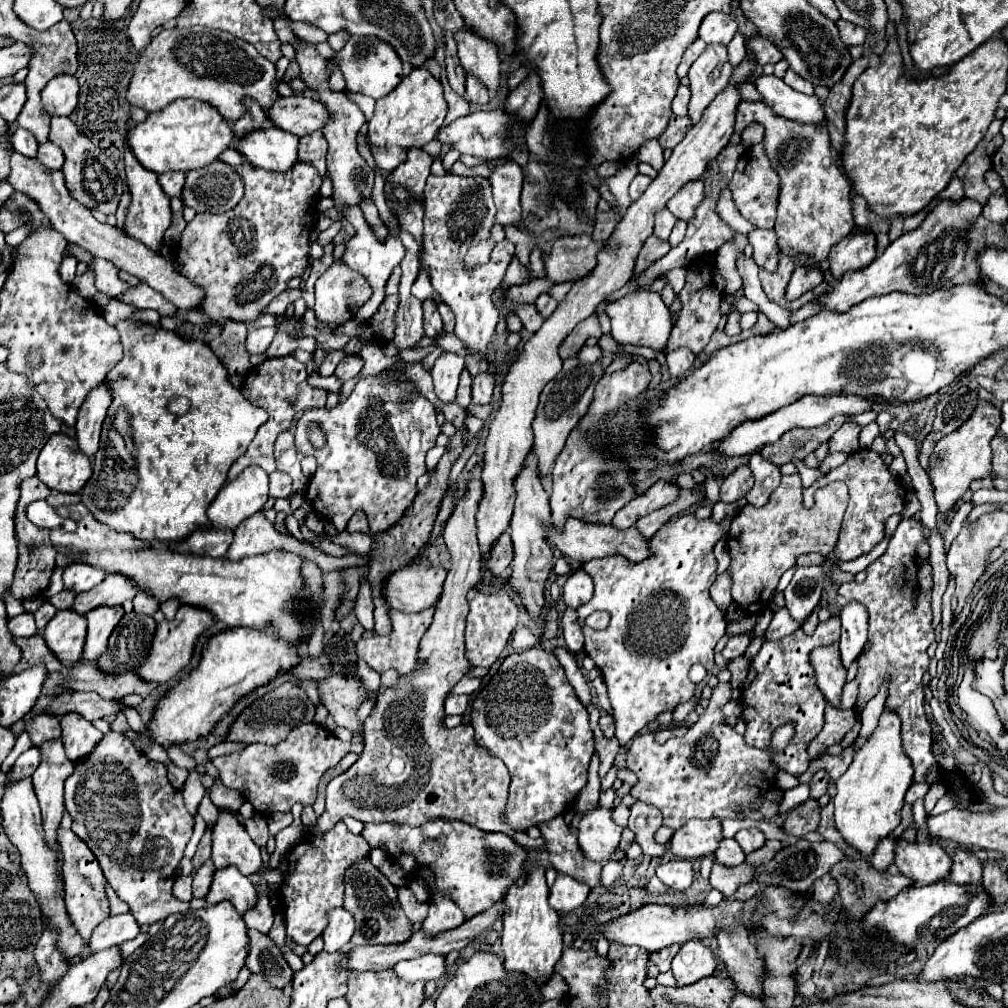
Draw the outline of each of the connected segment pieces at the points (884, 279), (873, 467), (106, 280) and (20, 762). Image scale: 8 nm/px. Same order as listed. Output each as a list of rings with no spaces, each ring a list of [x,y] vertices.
[[[963,199],[961,203],[941,201],[915,231],[903,233],[899,239],[895,239],[869,267],[845,273],[843,279],[817,301],[829,311],[847,313],[853,305],[869,297],[887,295],[891,291],[919,295],[941,289],[961,271],[965,255],[965,233],[973,223],[973,217],[981,215],[981,211],[983,205],[973,199]]]
[[[857,449],[849,453],[847,461],[835,469],[831,469],[823,479],[813,483],[803,491],[803,503],[814,502],[814,493],[820,487],[825,487],[833,481],[843,481],[849,487],[849,507],[843,517],[839,541],[835,547],[835,555],[841,561],[853,561],[865,553],[869,553],[883,537],[885,537],[885,521],[893,513],[901,513],[905,507],[907,489],[899,477],[891,475],[881,455],[871,449]]]
[[[95,259],[93,269],[95,269],[95,277],[97,277],[97,281],[95,281],[97,289],[101,293],[109,295],[111,299],[121,299],[121,295],[131,289],[129,283],[125,283],[125,281],[119,279],[117,267],[115,265],[109,265],[109,261]]]
[[[31,747],[29,751],[25,751],[17,759],[17,763],[13,765],[11,773],[7,775],[7,781],[21,781],[21,779],[33,777],[33,773],[35,773],[35,769],[37,769],[39,763],[41,763],[41,753],[39,753],[37,747]]]

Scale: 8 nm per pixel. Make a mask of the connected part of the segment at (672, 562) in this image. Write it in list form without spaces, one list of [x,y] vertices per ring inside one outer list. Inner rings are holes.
[[[689,513],[689,515],[681,515],[681,517],[673,519],[673,521],[667,521],[667,523],[655,533],[655,537],[649,541],[649,543],[653,545],[653,557],[649,557],[649,561],[631,563],[631,561],[625,561],[625,557],[607,557],[605,561],[589,561],[589,563],[583,565],[583,569],[585,569],[585,571],[593,577],[593,581],[595,581],[595,595],[593,595],[593,599],[591,599],[589,603],[585,603],[585,605],[581,605],[581,607],[577,609],[579,621],[585,621],[585,617],[591,615],[593,611],[607,611],[607,613],[611,615],[611,621],[609,621],[609,625],[607,625],[607,629],[605,629],[603,633],[595,633],[595,629],[585,627],[585,625],[583,625],[583,631],[585,631],[585,653],[587,653],[587,655],[595,661],[595,665],[599,667],[599,671],[601,671],[601,675],[603,675],[603,681],[605,681],[605,685],[607,685],[607,691],[609,691],[609,699],[611,699],[611,705],[613,705],[613,711],[615,711],[615,727],[617,727],[617,729],[615,729],[615,737],[619,739],[621,747],[625,747],[647,723],[655,721],[655,717],[657,717],[659,713],[663,713],[663,711],[673,711],[679,703],[685,703],[685,701],[689,701],[689,699],[695,695],[695,683],[689,679],[689,669],[691,669],[691,665],[701,663],[709,673],[711,673],[711,669],[715,667],[715,661],[713,661],[713,647],[715,647],[717,641],[725,635],[727,619],[725,619],[725,615],[723,615],[721,611],[717,611],[717,605],[713,605],[713,599],[709,597],[709,587],[711,587],[711,583],[715,581],[715,569],[717,569],[717,561],[715,561],[715,557],[713,557],[713,547],[715,547],[715,543],[717,543],[723,535],[725,535],[723,527],[721,527],[719,523],[715,523],[713,519],[703,519],[703,521],[699,521],[699,519],[695,519],[693,513]],[[637,609],[639,609],[639,633],[627,633],[627,631],[629,631],[629,619],[631,619],[631,615],[633,615]]]

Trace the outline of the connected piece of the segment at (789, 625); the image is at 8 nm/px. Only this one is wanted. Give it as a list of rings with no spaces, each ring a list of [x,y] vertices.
[[[783,607],[783,609],[779,609],[779,611],[773,615],[773,621],[771,621],[769,629],[767,629],[767,639],[787,637],[787,635],[791,635],[793,631],[801,629],[801,625],[803,625],[803,621],[795,621],[795,619],[789,615],[789,611]]]

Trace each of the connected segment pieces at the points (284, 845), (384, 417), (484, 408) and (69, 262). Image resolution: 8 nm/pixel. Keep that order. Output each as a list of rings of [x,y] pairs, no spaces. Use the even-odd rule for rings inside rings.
[[[296,803],[293,805],[291,811],[293,815],[292,824],[281,830],[275,837],[275,851],[270,856],[269,860],[269,869],[275,869],[280,858],[291,848],[293,847],[300,838],[305,834],[306,829],[301,822],[301,812],[304,806],[301,803]]]
[[[383,371],[375,377],[361,379],[353,393],[347,397],[347,401],[339,403],[335,409],[309,409],[303,413],[303,417],[297,421],[295,429],[295,445],[303,455],[313,455],[317,459],[317,471],[313,473],[309,487],[307,487],[307,501],[319,513],[325,521],[331,521],[337,531],[345,531],[349,519],[357,509],[363,509],[369,519],[369,527],[373,533],[381,533],[405,513],[409,507],[409,501],[417,495],[417,479],[427,471],[425,467],[425,455],[431,447],[435,447],[435,439],[439,435],[439,425],[435,419],[435,407],[421,397],[419,393],[413,393],[409,403],[405,407],[399,407],[399,399],[405,395],[403,385],[411,385],[405,379],[399,379],[395,383],[387,383],[385,379],[391,375],[391,371]],[[317,425],[325,433],[325,445],[321,449],[313,447],[309,441],[309,427]]]
[[[470,404],[466,410],[471,414],[471,416],[475,416],[485,421],[492,413],[492,407],[490,404],[486,405],[475,405]]]
[[[66,256],[63,258],[60,267],[60,275],[62,280],[71,284],[76,276],[76,268],[77,268],[78,260],[73,256]]]

